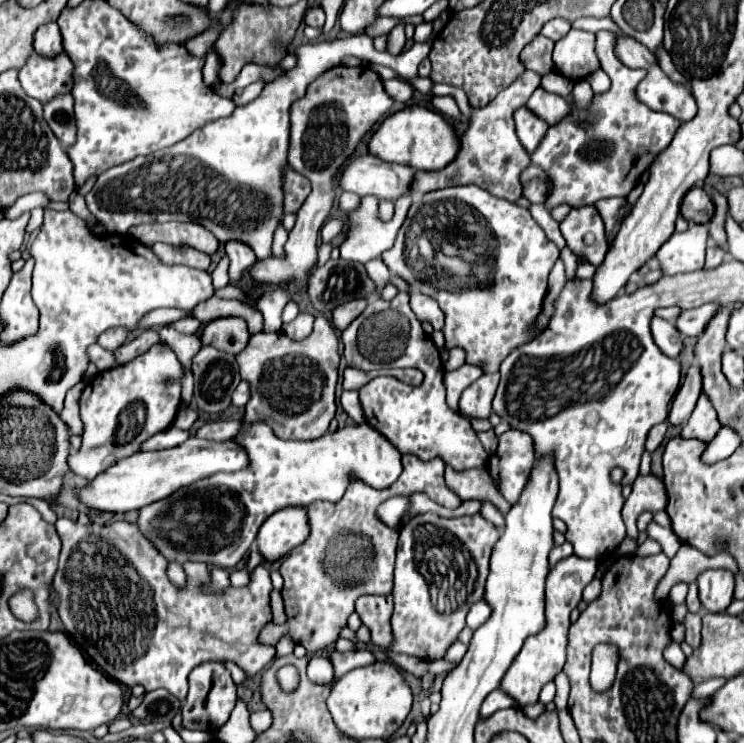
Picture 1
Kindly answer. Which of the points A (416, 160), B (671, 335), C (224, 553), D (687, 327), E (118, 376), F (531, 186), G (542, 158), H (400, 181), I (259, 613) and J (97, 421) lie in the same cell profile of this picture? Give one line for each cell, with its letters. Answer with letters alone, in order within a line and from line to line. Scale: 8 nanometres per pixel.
A
B
C
D
E J
F
G
H
I

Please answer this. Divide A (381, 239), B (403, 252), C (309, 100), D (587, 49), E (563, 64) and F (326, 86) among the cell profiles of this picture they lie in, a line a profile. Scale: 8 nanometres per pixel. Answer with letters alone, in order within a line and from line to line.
A
B
C F
D E

